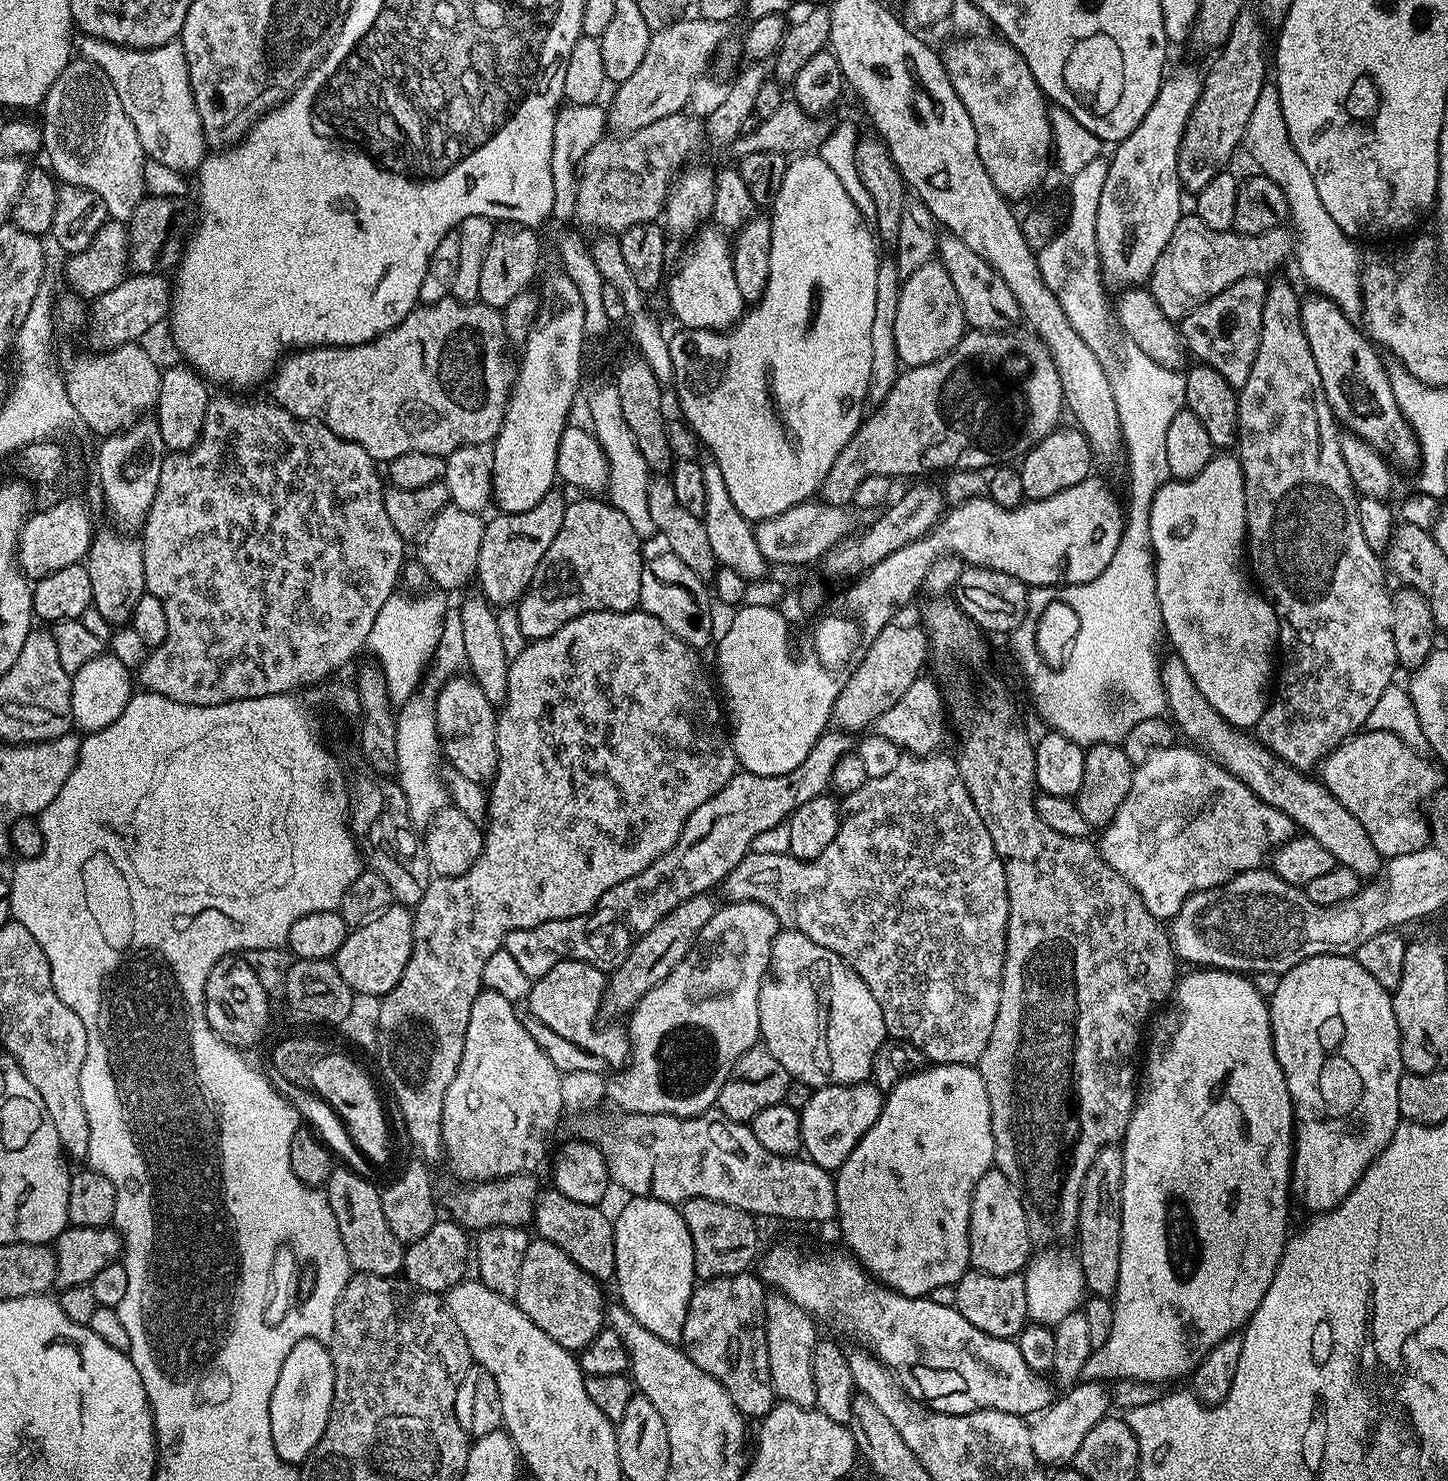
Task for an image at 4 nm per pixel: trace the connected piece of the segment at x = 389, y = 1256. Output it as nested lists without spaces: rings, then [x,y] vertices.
[[[337,1167],[326,1185],[328,1201],[338,1218],[338,1230],[342,1234],[342,1246],[346,1246],[348,1260],[357,1273],[365,1272],[375,1276],[396,1276],[404,1266],[405,1245],[394,1238],[394,1230],[382,1214],[381,1189],[375,1188],[348,1168]]]

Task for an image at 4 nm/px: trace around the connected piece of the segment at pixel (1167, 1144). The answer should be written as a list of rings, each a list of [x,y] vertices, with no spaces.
[[[1210,967],[1189,972],[1192,972],[1189,976],[1181,975],[1177,979],[1170,1003],[1151,1021],[1150,1031],[1146,1036],[1148,1057],[1144,1060],[1144,1072],[1142,1068],[1138,1076],[1136,1105],[1130,1114],[1130,1122],[1122,1141],[1124,1173],[1121,1192],[1121,1261],[1116,1293],[1112,1300],[1114,1327],[1110,1330],[1110,1338],[1106,1338],[1106,1346],[1095,1349],[1086,1362],[1083,1379],[1088,1382],[1115,1382],[1134,1378],[1163,1385],[1164,1380],[1191,1377],[1202,1358],[1206,1358],[1206,1354],[1210,1354],[1210,1350],[1218,1346],[1218,1342],[1237,1335],[1248,1323],[1254,1310],[1262,1306],[1262,1298],[1266,1298],[1266,1290],[1270,1290],[1270,1282],[1274,1282],[1284,1245],[1290,1239],[1288,1200],[1290,1204],[1296,1115],[1292,1109],[1284,1071],[1282,1066],[1278,1066],[1278,1058],[1274,1054],[1268,1000],[1247,975]]]

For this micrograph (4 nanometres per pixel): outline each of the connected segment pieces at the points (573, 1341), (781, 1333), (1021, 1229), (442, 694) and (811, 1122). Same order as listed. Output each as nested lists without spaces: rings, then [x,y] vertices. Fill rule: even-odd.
[[[536,1238],[526,1246],[522,1270],[518,1270],[517,1306],[558,1346],[569,1350],[585,1348],[606,1324],[606,1303],[601,1281],[582,1270],[570,1257],[552,1242]]]
[[[772,1290],[764,1298],[764,1325],[766,1326],[766,1350],[770,1358],[770,1382],[777,1397],[783,1403],[799,1408],[816,1408],[814,1390],[814,1346],[818,1339],[817,1321],[802,1310],[790,1298],[778,1290]]]
[[[995,1166],[974,1186],[970,1202],[970,1264],[977,1272],[995,1276],[1015,1276],[1023,1273],[1034,1245],[1028,1233],[1026,1210],[1015,1186]]]
[[[468,674],[453,675],[441,683],[436,693],[435,706],[439,751],[445,761],[448,759],[447,767],[470,778],[471,782],[487,785],[496,775],[497,709]]]
[[[835,1084],[813,1091],[810,1102],[800,1114],[800,1147],[807,1159],[813,1160],[827,1172],[835,1173],[850,1158],[850,1150],[858,1146],[858,1142],[878,1122],[878,1114],[882,1114],[885,1093],[875,1084]]]

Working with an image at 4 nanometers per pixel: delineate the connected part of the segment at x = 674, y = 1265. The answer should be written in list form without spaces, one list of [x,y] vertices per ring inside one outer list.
[[[631,1197],[615,1215],[615,1277],[619,1301],[632,1317],[668,1344],[682,1342],[686,1310],[696,1285],[693,1239],[683,1213],[660,1199]]]

